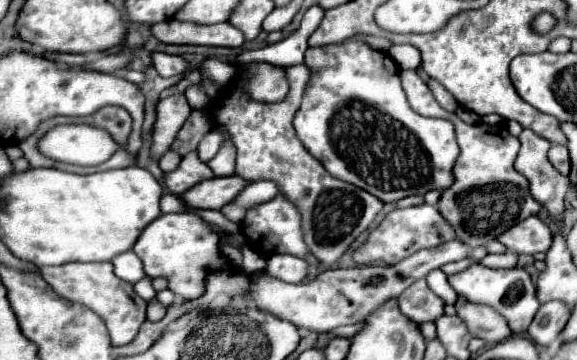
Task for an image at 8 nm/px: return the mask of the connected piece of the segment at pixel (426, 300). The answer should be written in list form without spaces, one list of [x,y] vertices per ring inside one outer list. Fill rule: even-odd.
[[[424,279],[410,285],[410,289],[406,289],[402,297],[398,297],[398,305],[400,311],[414,323],[434,321],[444,315],[444,301],[428,289]]]

